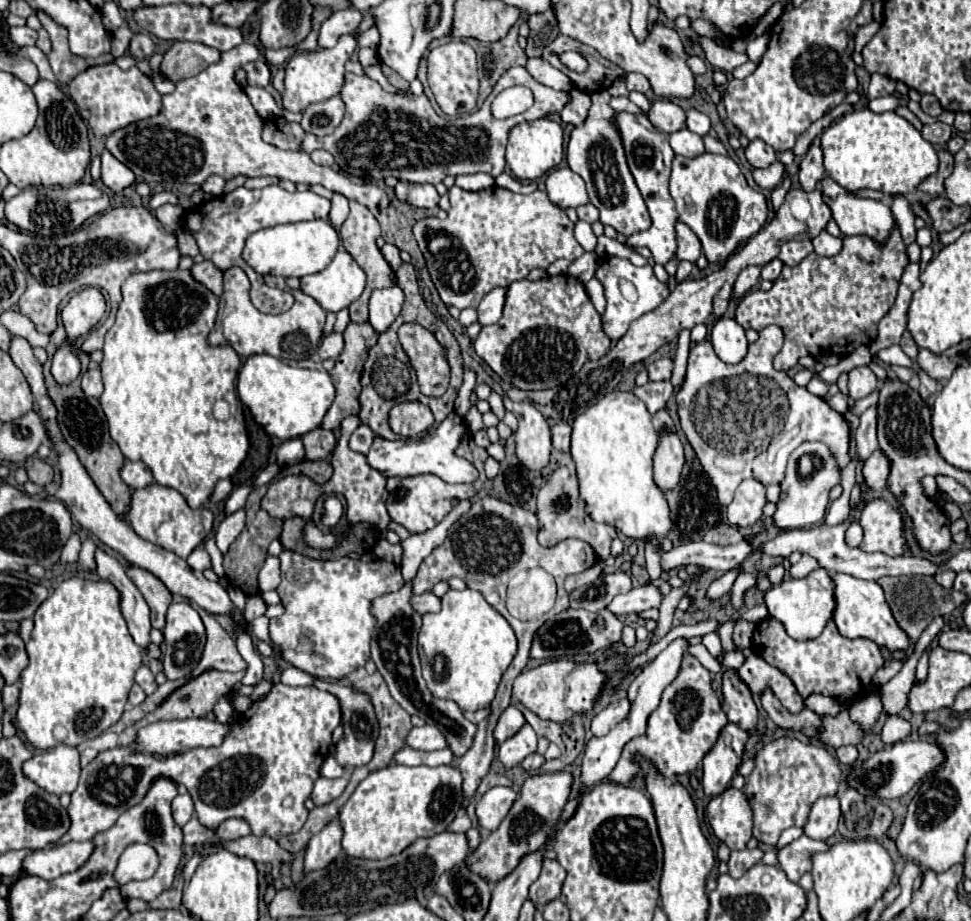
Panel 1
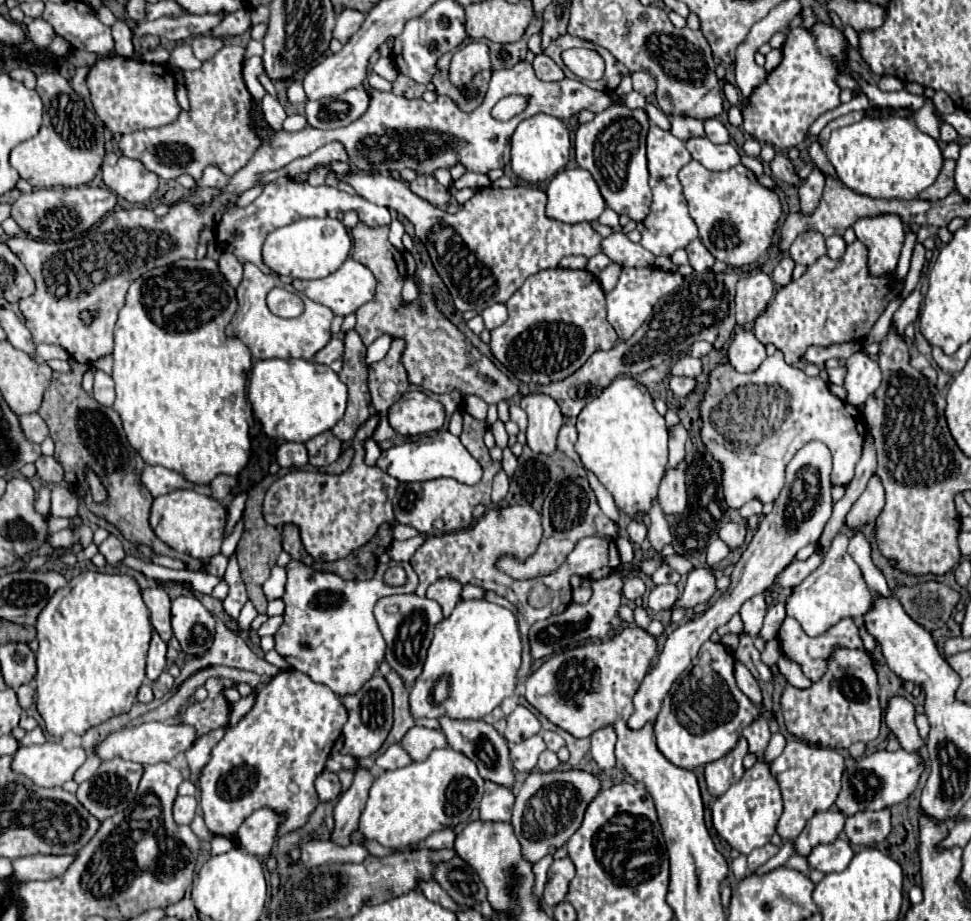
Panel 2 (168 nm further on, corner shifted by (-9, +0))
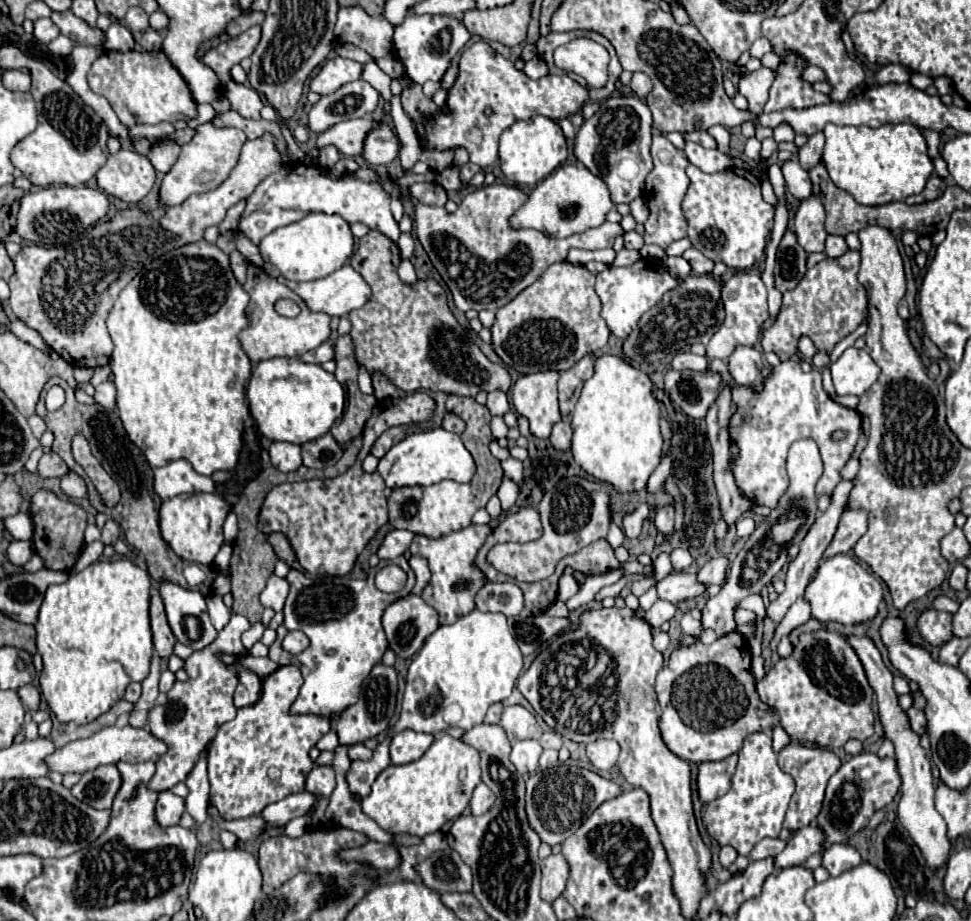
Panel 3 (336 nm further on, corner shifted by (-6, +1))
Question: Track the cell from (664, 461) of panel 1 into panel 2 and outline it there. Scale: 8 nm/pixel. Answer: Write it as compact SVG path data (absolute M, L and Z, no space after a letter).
M682 463L678 469L668 469L660 489L658 489L658 501L666 515L680 515L686 509L686 485L684 485L684 469L686 463Z

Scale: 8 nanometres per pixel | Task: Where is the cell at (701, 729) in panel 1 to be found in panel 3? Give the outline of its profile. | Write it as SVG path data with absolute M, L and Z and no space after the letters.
M731 632L713 644L673 650L655 684L661 704L659 730L667 748L687 762L723 760L739 752L743 738L751 732L771 730L779 724L777 714L765 712L751 674L751 652L741 634Z

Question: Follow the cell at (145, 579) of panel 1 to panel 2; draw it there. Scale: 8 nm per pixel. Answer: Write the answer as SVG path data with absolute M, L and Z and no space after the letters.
M152 587L142 591L144 603L150 609L150 623L154 631L162 637L162 641L172 639L172 625L170 625L170 597L162 587Z

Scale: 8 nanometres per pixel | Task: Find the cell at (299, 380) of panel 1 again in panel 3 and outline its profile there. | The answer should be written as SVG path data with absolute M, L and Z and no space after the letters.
M271 358L259 362L257 368L253 370L246 388L246 398L251 416L257 422L257 428L263 436L267 436L269 440L305 444L327 434L333 422L341 418L345 404L345 390L337 382L337 378L331 372L323 370L319 364L309 364L299 358Z

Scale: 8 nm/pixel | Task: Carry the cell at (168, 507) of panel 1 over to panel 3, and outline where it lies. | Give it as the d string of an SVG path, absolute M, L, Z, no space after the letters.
M193 492L193 494L179 494L159 508L159 528L163 540L171 546L171 550L187 562L201 562L211 564L215 554L223 544L223 522L229 512L227 502L217 494Z

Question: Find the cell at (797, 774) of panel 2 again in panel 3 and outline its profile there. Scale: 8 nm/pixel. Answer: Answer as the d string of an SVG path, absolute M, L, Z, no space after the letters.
M791 742L777 754L777 762L779 762L779 768L783 772L787 772L795 780L795 786L797 786L797 790L789 802L785 822L783 822L783 828L787 828L789 832L795 832L795 830L805 828L807 824L813 824L817 820L821 806L823 806L825 786L827 786L829 778L839 770L841 760L829 748L807 748L805 744Z

